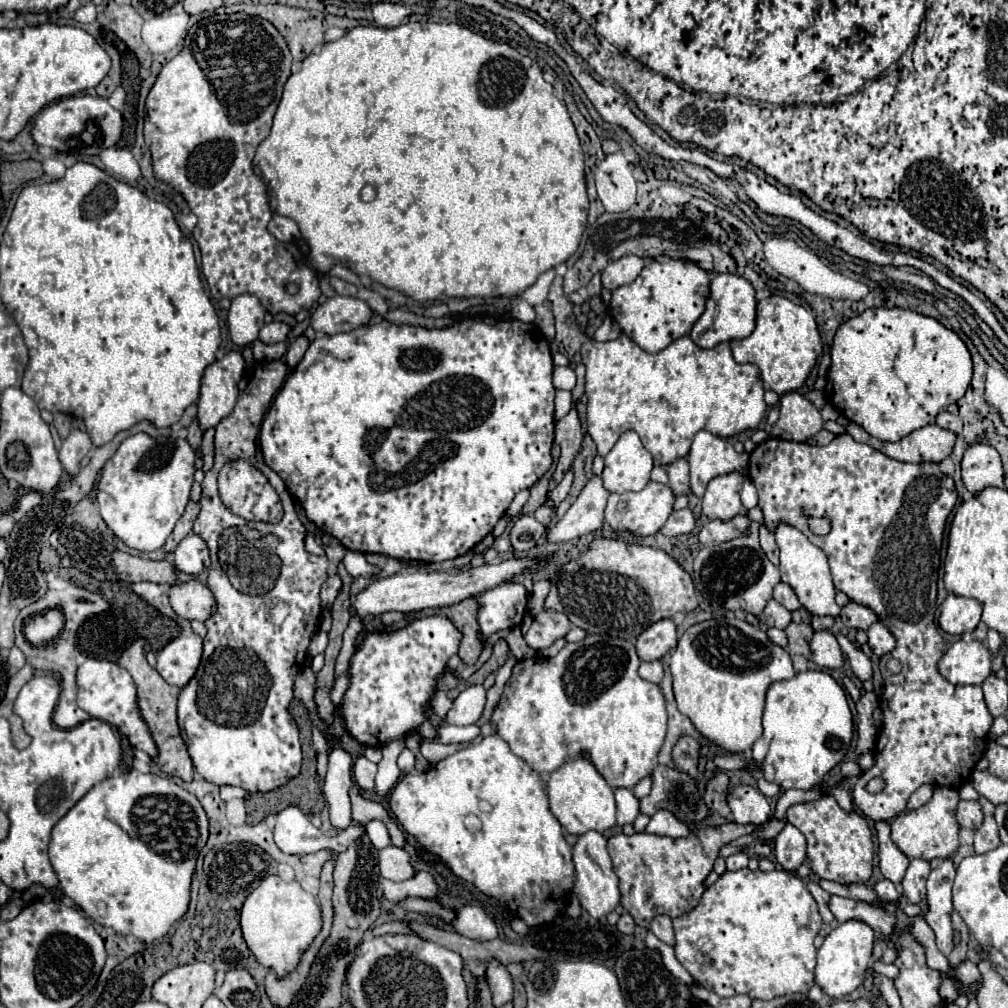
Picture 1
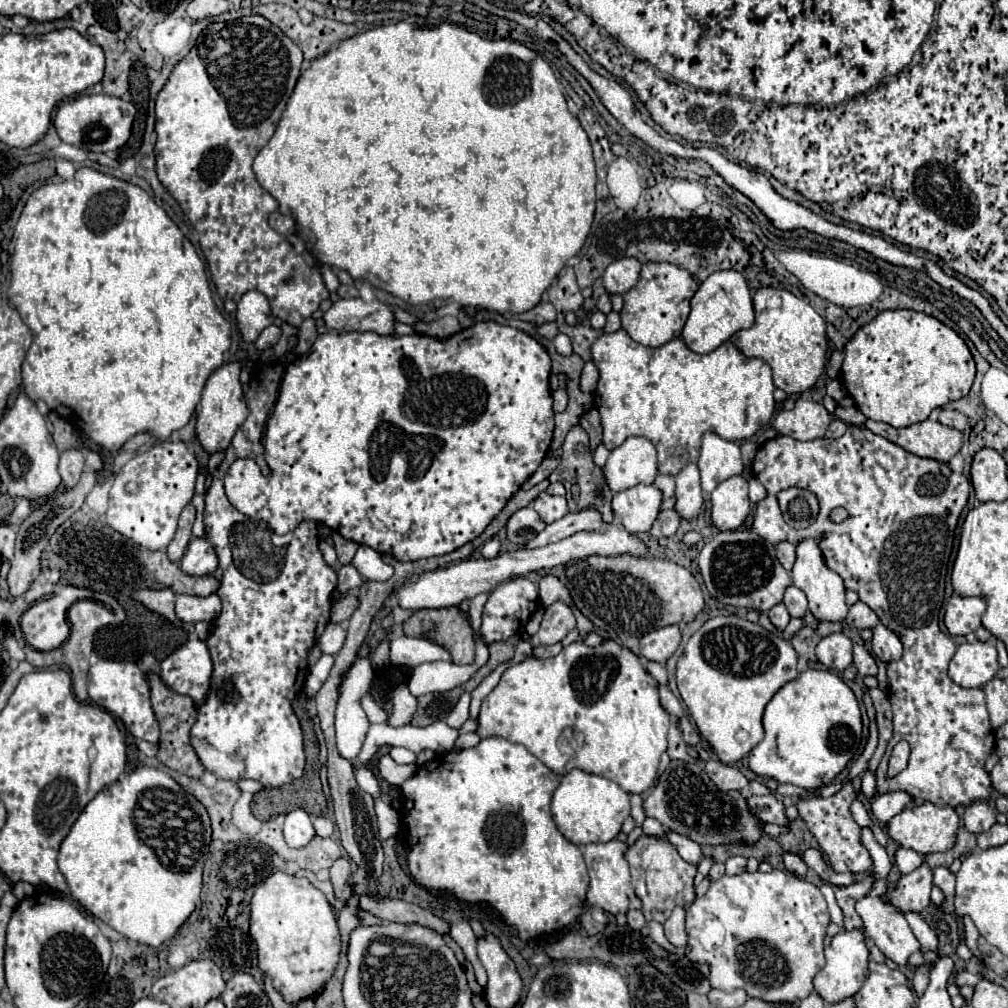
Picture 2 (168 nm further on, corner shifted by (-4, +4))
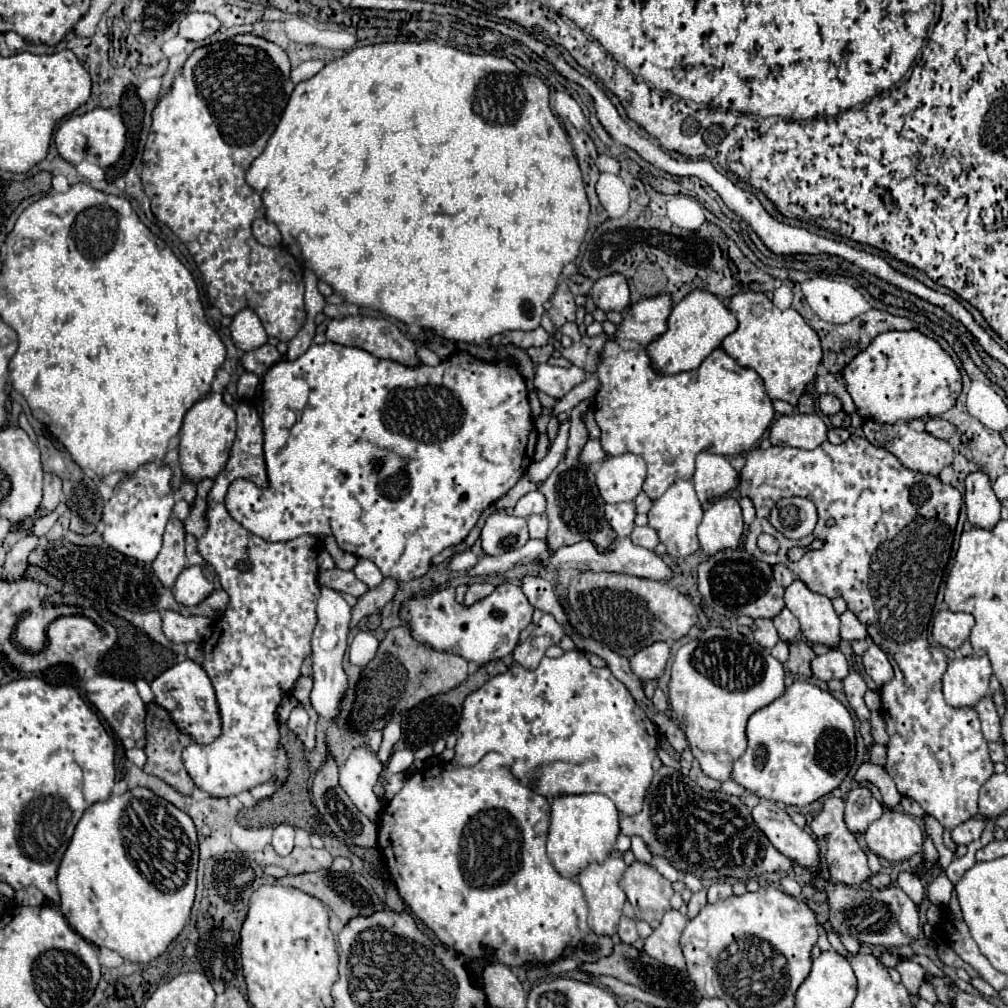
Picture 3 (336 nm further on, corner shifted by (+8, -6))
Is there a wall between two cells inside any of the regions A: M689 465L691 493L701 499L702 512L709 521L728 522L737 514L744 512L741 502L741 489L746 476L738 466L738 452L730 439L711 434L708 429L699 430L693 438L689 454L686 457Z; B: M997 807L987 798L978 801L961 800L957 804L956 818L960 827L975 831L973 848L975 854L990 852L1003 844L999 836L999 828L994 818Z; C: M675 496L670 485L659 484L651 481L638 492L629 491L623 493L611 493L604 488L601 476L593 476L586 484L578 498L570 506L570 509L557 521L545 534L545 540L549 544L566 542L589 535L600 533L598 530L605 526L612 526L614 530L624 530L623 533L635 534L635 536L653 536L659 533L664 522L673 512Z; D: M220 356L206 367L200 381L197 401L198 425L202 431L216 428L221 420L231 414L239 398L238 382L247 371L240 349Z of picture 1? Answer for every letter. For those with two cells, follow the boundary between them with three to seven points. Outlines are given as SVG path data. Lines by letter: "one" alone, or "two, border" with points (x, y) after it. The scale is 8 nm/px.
A: two, border (736, 472), (730, 471), (717, 475), (706, 486), (701, 499)
B: two, border (977, 801), (982, 810), (983, 819), (975, 831)
C: two, border (611, 493), (607, 497), (604, 508), (604, 522), (606, 525)
D: one

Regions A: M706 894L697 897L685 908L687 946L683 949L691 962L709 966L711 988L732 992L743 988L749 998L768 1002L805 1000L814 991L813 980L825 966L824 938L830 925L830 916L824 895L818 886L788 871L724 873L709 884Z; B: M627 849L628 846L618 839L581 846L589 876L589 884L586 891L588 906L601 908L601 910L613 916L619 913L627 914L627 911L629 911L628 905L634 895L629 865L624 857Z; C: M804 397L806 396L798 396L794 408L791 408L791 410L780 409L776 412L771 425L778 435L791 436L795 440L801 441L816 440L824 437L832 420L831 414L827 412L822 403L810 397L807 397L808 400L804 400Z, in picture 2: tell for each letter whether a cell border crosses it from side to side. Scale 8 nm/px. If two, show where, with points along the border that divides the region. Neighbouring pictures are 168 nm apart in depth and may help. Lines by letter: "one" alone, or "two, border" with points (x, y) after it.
A: one
B: one
C: one

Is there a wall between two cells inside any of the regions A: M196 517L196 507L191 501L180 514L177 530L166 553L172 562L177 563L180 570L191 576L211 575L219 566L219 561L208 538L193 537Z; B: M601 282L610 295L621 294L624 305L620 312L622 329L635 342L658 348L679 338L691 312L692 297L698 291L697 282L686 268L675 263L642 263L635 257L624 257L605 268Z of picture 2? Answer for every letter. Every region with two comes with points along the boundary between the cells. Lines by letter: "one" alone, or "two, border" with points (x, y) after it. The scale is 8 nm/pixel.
A: two, border (193, 537), (184, 548), (178, 563)
B: two, border (643, 263), (637, 281), (632, 287), (621, 294)

